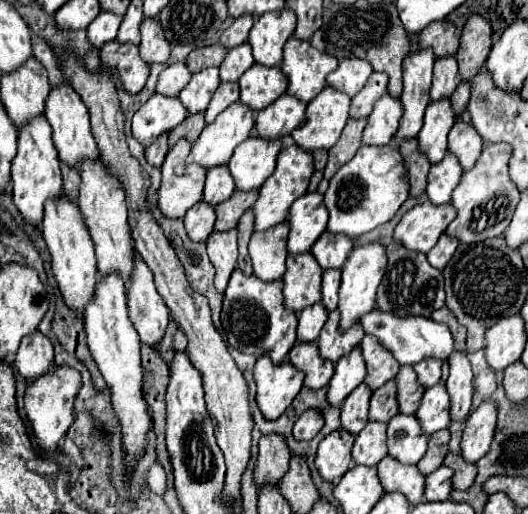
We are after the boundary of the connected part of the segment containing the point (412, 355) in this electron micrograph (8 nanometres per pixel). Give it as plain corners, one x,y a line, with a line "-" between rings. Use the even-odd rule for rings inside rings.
373,309
363,317
363,329
367,335
377,337
379,343
383,343
383,347
393,353
399,365
417,365
427,357
449,361
449,355
455,351
455,343
449,329
443,323
435,323
433,319
395,319
395,315
387,315
379,309

